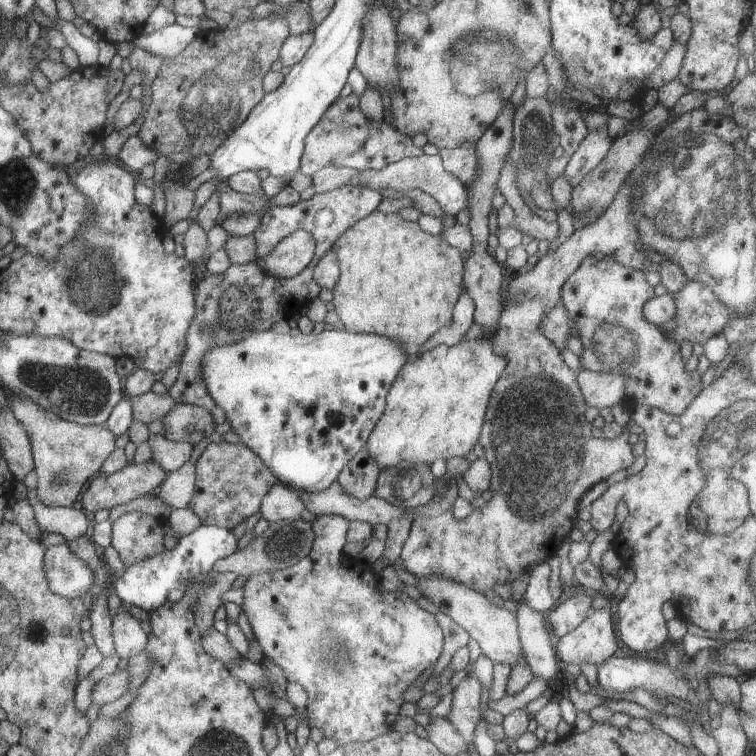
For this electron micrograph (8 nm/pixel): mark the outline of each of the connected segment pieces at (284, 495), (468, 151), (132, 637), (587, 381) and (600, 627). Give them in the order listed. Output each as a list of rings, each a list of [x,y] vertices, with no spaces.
[[[276,483],[262,498],[260,514],[269,523],[293,521],[304,512],[305,504],[299,494],[284,483]]]
[[[464,143],[455,149],[440,149],[439,155],[442,157],[446,170],[460,179],[466,188],[473,185],[480,172],[480,160],[473,143]]]
[[[122,608],[111,621],[115,652],[119,658],[130,660],[145,650],[148,640],[147,626]]]
[[[582,369],[576,373],[590,406],[601,410],[624,400],[628,378],[623,371],[596,373]]]
[[[608,607],[594,610],[584,622],[565,634],[557,644],[557,657],[562,664],[590,663],[602,666],[616,652],[612,614]]]

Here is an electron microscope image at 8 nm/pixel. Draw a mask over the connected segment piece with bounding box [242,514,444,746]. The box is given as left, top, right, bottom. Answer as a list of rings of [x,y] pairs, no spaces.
[[[321,514],[321,515],[315,515],[315,519],[310,523],[312,526],[314,526],[315,530],[315,537],[313,540],[313,547],[310,551],[310,554],[308,557],[304,557],[300,562],[297,562],[294,566],[291,566],[288,569],[284,569],[283,571],[275,571],[275,572],[266,572],[266,573],[258,573],[255,575],[250,575],[248,577],[248,580],[246,584],[243,586],[244,588],[244,600],[242,605],[242,610],[246,613],[246,616],[248,616],[249,623],[251,624],[253,634],[255,635],[255,639],[259,642],[259,645],[262,647],[262,650],[264,651],[265,658],[272,659],[280,668],[282,668],[286,678],[287,682],[298,682],[304,690],[306,690],[307,694],[307,702],[306,702],[306,709],[307,713],[305,716],[307,717],[307,722],[309,724],[309,727],[317,728],[318,730],[323,731],[323,735],[326,739],[332,739],[333,741],[336,741],[338,746],[339,745],[347,745],[352,744],[355,742],[368,742],[371,740],[374,740],[376,737],[382,736],[383,734],[386,734],[388,731],[390,731],[392,728],[392,725],[394,722],[396,722],[396,718],[398,718],[398,715],[400,714],[400,707],[402,704],[404,704],[404,693],[408,690],[408,687],[411,684],[414,684],[416,680],[418,680],[418,676],[430,666],[430,664],[435,664],[435,662],[440,658],[440,652],[442,652],[442,646],[444,646],[444,636],[442,636],[442,630],[440,630],[440,626],[438,626],[439,622],[436,622],[436,618],[434,618],[434,614],[430,612],[426,612],[426,610],[422,610],[422,608],[418,608],[418,604],[416,604],[416,601],[412,602],[412,598],[407,595],[406,593],[403,593],[402,591],[396,591],[396,592],[390,592],[387,590],[384,590],[380,586],[380,581],[377,572],[375,572],[373,569],[370,570],[370,566],[366,566],[364,562],[360,564],[360,562],[352,562],[350,566],[348,564],[342,564],[342,548],[344,548],[344,545],[347,543],[347,532],[349,529],[349,523],[350,520],[347,518],[344,518],[340,515],[333,515],[333,514]]]

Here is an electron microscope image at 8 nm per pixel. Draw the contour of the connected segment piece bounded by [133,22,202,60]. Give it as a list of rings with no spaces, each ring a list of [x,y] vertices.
[[[174,23],[153,33],[138,35],[133,43],[146,52],[172,60],[202,32],[198,27],[183,27]]]

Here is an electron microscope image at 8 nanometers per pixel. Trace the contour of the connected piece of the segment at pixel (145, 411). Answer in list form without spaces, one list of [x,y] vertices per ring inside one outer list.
[[[151,390],[143,395],[129,397],[129,401],[133,406],[134,421],[144,424],[153,420],[161,420],[176,404],[168,393],[160,396]]]

